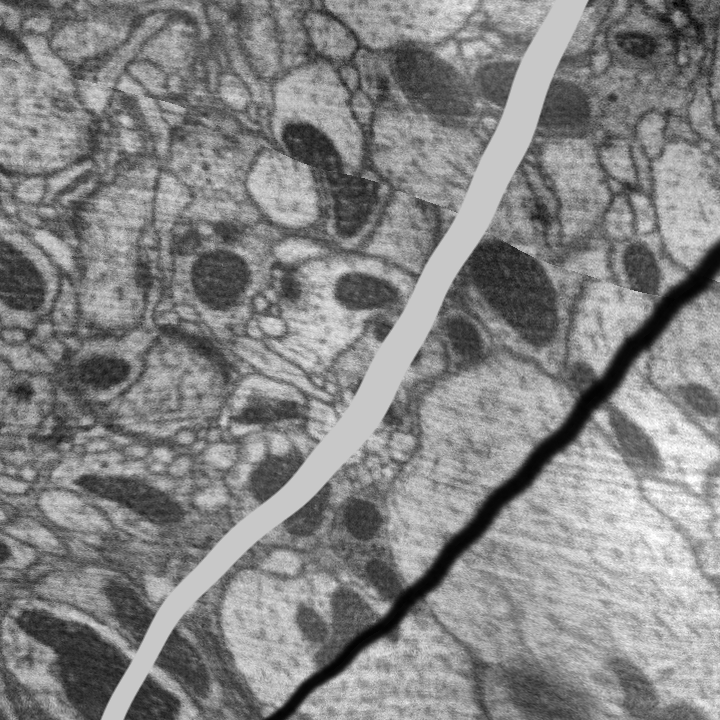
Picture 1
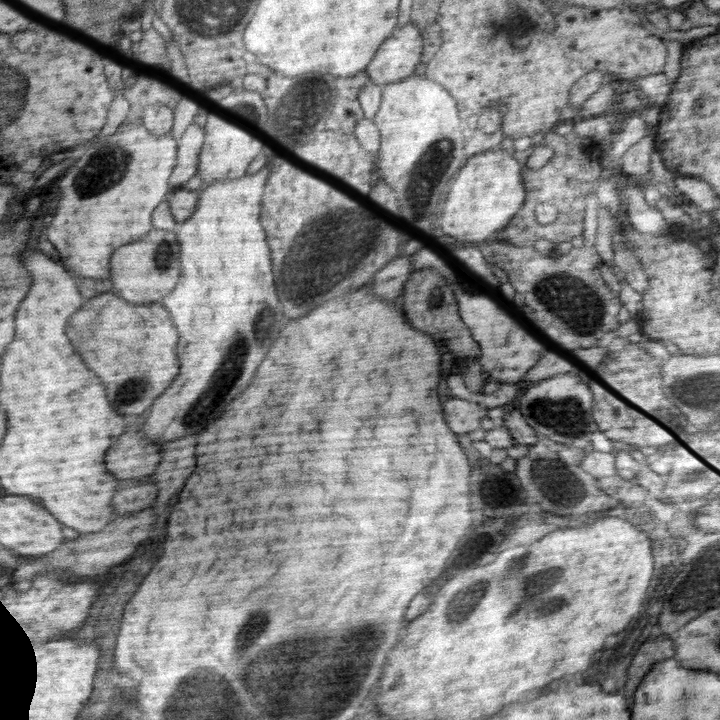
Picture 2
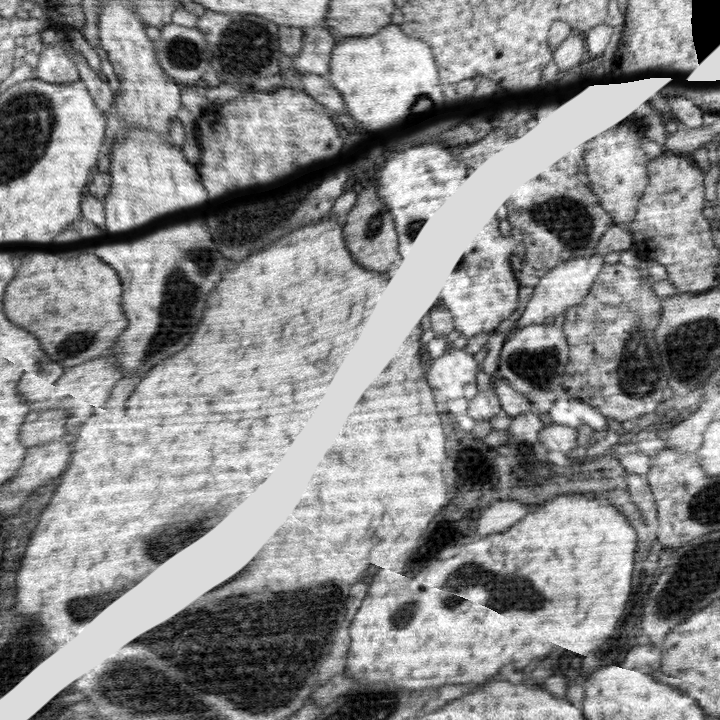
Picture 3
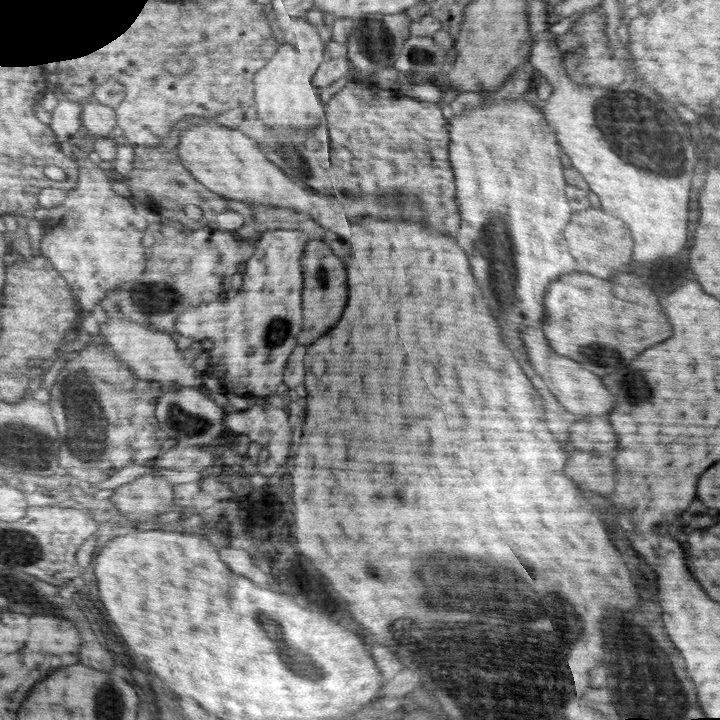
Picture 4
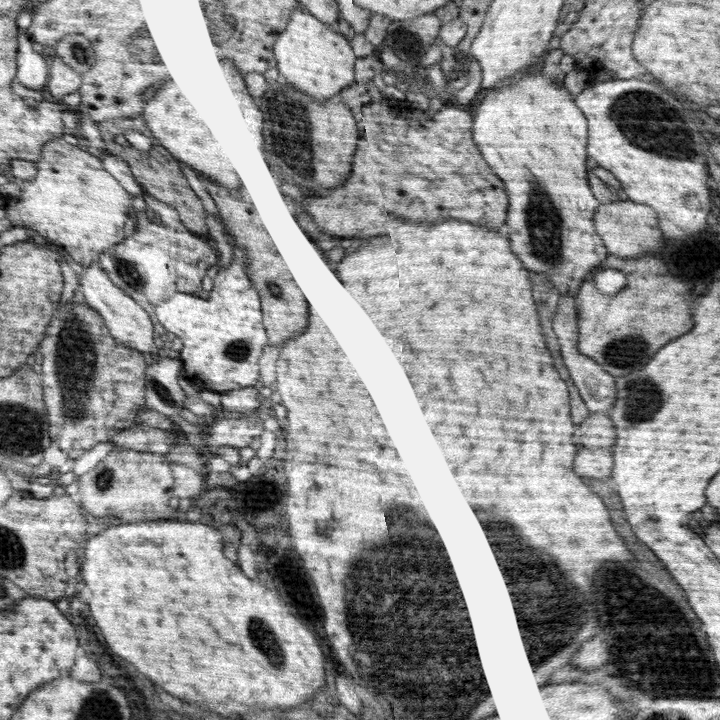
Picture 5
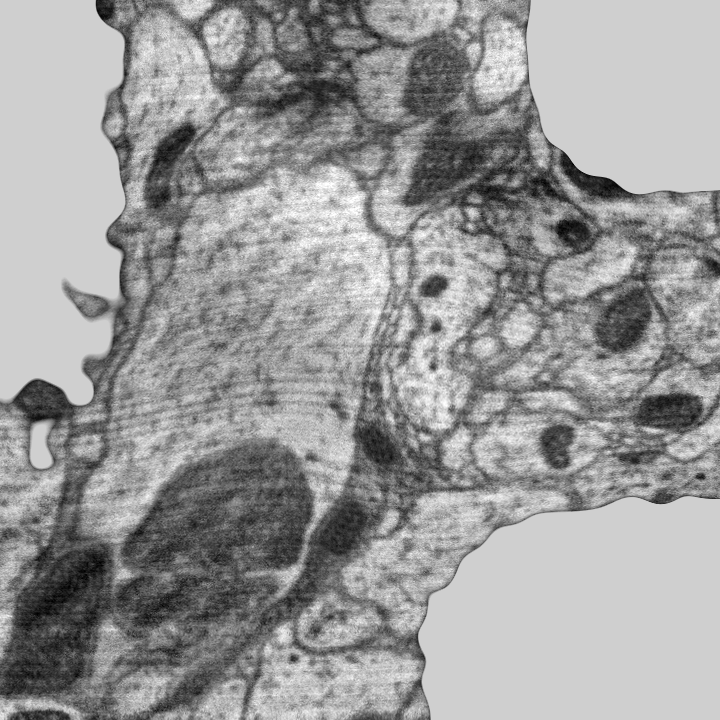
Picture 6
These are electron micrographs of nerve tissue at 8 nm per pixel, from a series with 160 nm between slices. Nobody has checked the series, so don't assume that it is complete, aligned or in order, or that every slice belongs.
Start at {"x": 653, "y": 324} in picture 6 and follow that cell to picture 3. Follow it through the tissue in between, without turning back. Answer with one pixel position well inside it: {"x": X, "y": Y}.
{"x": 613, "y": 361}

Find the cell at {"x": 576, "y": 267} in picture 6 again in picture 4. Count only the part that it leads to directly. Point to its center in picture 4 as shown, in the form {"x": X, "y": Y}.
{"x": 154, "y": 355}

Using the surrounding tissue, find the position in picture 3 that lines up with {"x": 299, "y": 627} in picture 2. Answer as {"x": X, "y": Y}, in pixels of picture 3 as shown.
{"x": 253, "y": 602}

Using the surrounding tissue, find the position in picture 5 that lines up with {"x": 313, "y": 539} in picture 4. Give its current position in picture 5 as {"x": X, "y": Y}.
{"x": 300, "y": 534}

